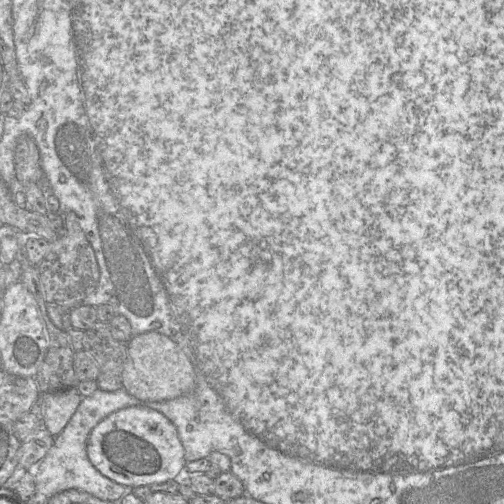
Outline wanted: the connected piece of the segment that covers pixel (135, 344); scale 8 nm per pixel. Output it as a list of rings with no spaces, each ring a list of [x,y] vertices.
[[[148,331],[127,343],[127,356],[121,372],[123,388],[141,401],[163,401],[191,392],[196,383],[195,369],[188,355],[170,337]]]

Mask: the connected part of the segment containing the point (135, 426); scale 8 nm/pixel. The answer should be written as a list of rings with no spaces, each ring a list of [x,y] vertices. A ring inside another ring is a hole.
[[[129,406],[122,409],[119,409],[110,415],[108,415],[106,418],[101,420],[91,431],[87,443],[86,443],[86,451],[87,456],[90,462],[93,464],[93,466],[104,476],[107,478],[129,488],[136,488],[139,486],[145,486],[150,485],[154,483],[164,483],[168,480],[176,480],[179,483],[182,481],[181,477],[184,476],[185,473],[185,467],[186,467],[186,460],[184,458],[184,448],[181,444],[181,441],[178,437],[177,429],[175,425],[162,413],[159,411],[156,411],[152,408],[148,408],[145,406]]]

